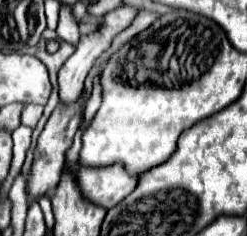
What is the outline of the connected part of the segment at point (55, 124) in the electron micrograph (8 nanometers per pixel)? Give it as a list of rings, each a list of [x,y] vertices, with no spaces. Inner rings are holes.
[[[75,101],[71,105],[59,105],[51,113],[45,129],[41,131],[41,135],[37,139],[37,147],[33,153],[33,165],[31,165],[31,171],[27,175],[27,187],[25,187],[27,195],[41,197],[41,195],[53,193],[53,189],[57,187],[57,183],[61,179],[61,169],[65,163],[65,151],[73,143],[73,135],[77,133],[79,121],[81,121],[81,101]]]

